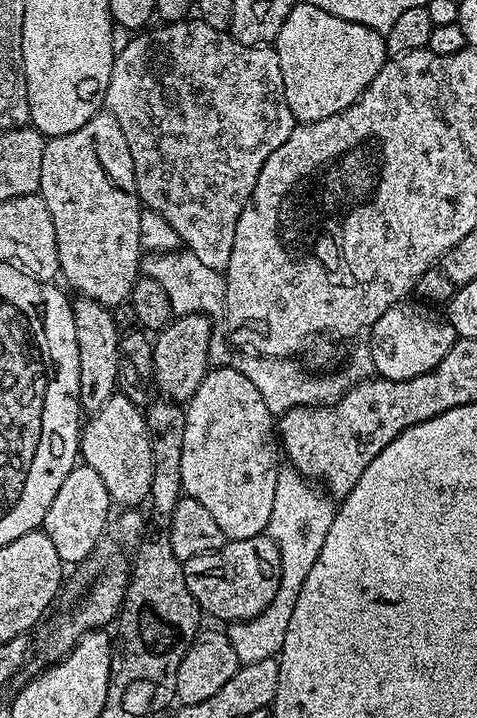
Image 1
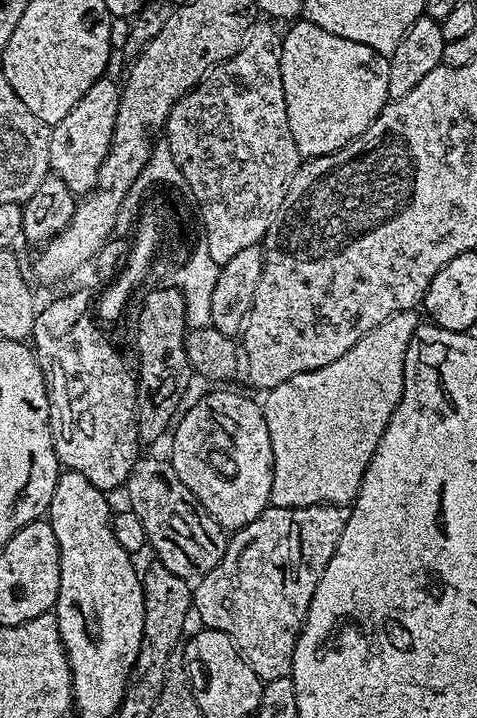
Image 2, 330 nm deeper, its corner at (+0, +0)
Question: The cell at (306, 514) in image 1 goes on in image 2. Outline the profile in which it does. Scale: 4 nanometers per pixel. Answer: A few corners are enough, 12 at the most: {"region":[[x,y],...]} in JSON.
{"region":[[419,311],[267,389],[271,507],[351,505]]}

